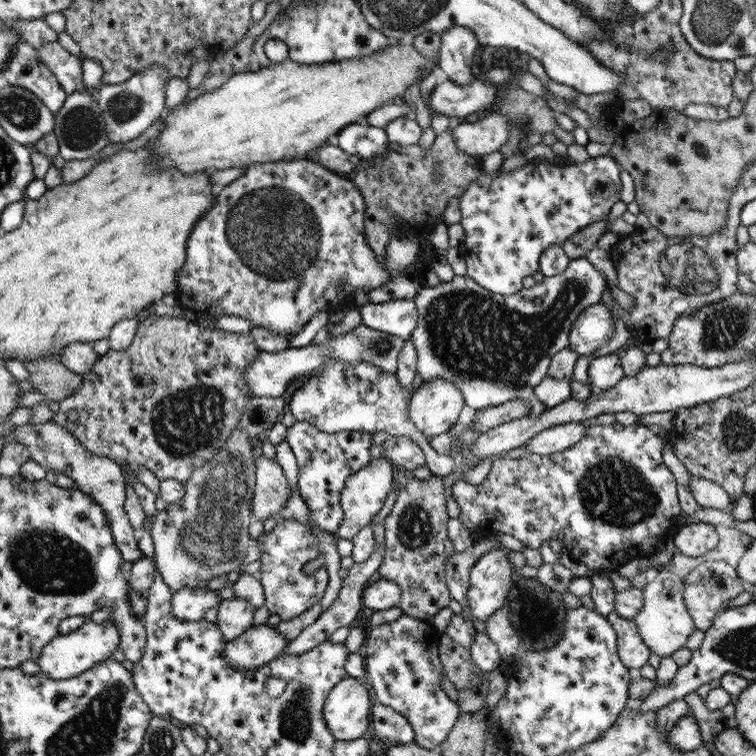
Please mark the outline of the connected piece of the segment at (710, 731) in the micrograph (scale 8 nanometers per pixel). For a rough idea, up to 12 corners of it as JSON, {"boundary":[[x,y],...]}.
{"boundary":[[696,692],[688,694],[703,742],[715,742],[725,729],[724,714],[708,710]]}

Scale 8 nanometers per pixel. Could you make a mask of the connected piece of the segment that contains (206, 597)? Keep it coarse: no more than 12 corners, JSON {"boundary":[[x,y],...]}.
{"boundary":[[184,587],[172,595],[180,620],[202,620],[223,602],[218,590]]}

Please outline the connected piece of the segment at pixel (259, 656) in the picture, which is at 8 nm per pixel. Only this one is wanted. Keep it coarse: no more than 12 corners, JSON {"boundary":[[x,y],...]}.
{"boundary":[[251,626],[228,641],[232,668],[252,670],[288,643],[276,627]]}

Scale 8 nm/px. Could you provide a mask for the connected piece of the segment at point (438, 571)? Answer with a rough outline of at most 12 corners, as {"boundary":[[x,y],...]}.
{"boundary":[[410,479],[384,520],[377,577],[403,614],[450,604],[446,485]]}

